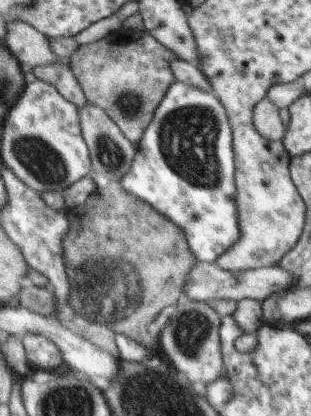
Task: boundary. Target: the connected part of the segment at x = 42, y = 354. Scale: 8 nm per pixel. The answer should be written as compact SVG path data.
M29 334L23 338L28 358L31 365L35 367L43 367L46 372L51 371L64 361L63 355L59 347L53 341L40 334Z

